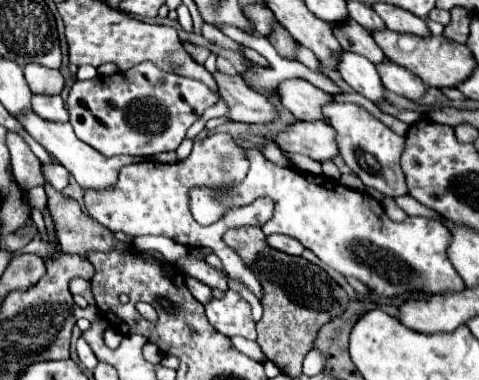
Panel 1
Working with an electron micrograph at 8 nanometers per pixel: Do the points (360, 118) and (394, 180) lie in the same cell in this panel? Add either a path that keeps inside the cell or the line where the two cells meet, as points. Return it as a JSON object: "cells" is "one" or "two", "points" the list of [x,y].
{"cells":"one","points":[[384,165]]}

